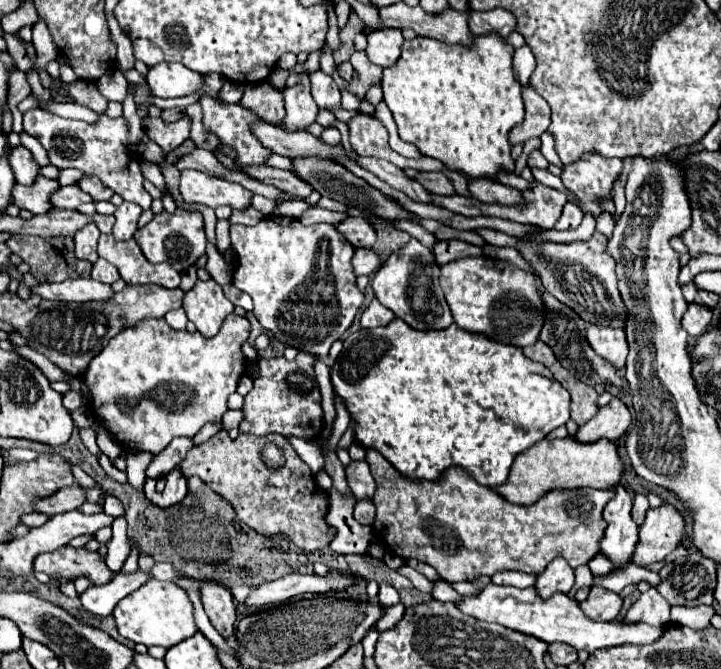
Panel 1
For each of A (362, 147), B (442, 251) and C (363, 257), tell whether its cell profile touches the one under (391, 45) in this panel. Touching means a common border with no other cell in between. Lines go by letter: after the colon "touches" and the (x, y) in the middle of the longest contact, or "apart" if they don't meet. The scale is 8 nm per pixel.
A: apart
B: apart
C: apart

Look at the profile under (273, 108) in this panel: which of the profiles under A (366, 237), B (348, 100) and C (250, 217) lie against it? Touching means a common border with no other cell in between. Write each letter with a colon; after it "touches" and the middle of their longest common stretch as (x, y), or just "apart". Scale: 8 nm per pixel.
A: apart
B: apart
C: apart

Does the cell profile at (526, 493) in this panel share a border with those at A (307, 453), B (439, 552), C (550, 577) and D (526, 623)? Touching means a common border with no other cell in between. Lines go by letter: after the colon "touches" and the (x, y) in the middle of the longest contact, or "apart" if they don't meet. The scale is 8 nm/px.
A: apart
B: touches (546, 493)
C: apart
D: apart

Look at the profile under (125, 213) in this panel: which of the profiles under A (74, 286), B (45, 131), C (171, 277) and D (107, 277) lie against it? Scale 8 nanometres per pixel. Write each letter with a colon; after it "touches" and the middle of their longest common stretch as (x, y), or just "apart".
A: apart
B: touches (135, 203)
C: touches (120, 240)
D: apart

